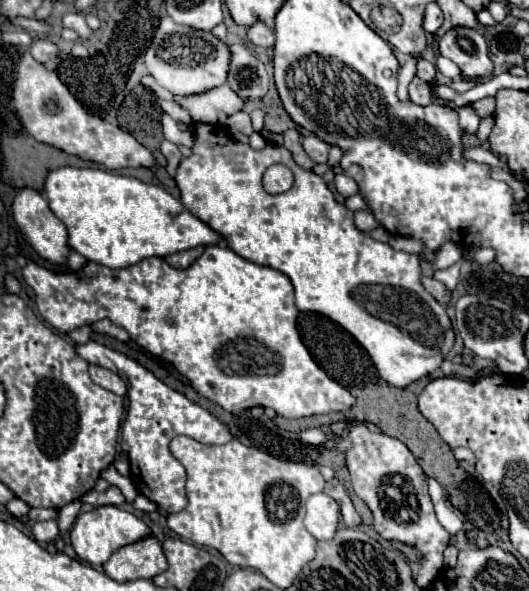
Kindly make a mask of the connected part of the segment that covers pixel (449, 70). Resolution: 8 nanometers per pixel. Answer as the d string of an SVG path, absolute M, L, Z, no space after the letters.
M437 57L437 69L439 69L445 77L449 77L449 79L455 79L457 75L461 75L459 67L457 67L451 59L447 59L447 57Z

